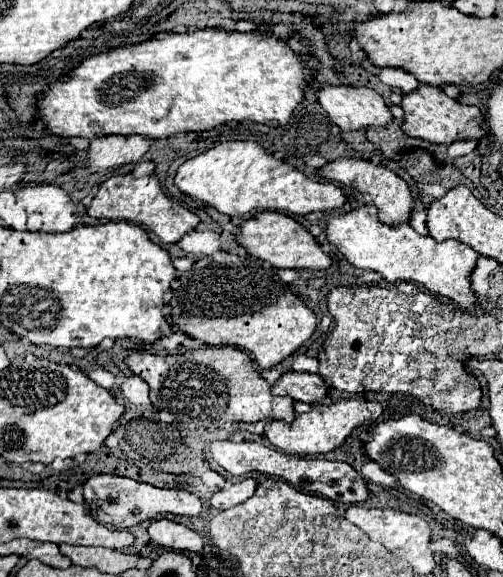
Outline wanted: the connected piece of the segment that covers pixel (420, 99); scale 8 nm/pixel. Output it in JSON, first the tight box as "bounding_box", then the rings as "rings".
{"bounding_box":[401,84,487,144],"rings":[[[421,84],[417,90],[403,94],[401,108],[405,112],[401,130],[407,136],[413,136],[413,138],[421,138],[421,140],[427,140],[427,142],[433,142],[433,144],[451,144],[451,142],[457,142],[457,140],[479,140],[487,134],[483,114],[477,106],[459,104],[457,100],[449,98],[437,86]]]}

